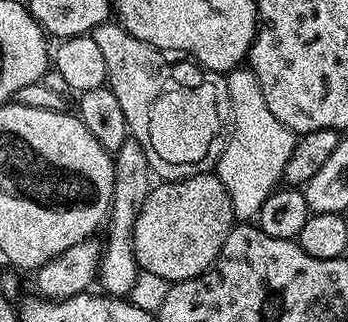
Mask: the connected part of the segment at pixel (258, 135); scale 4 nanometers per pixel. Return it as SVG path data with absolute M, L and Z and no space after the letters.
M240 66L234 72L226 73L225 79L231 95L231 122L227 144L219 155L217 175L229 194L229 202L233 206L236 221L251 222L256 219L265 198L269 198L269 194L274 192L277 185L283 180L283 171L287 160L293 154L297 136L290 128L277 122L277 118L273 118L269 106L265 106L265 98L261 94L261 86L257 82L257 78L246 67Z

